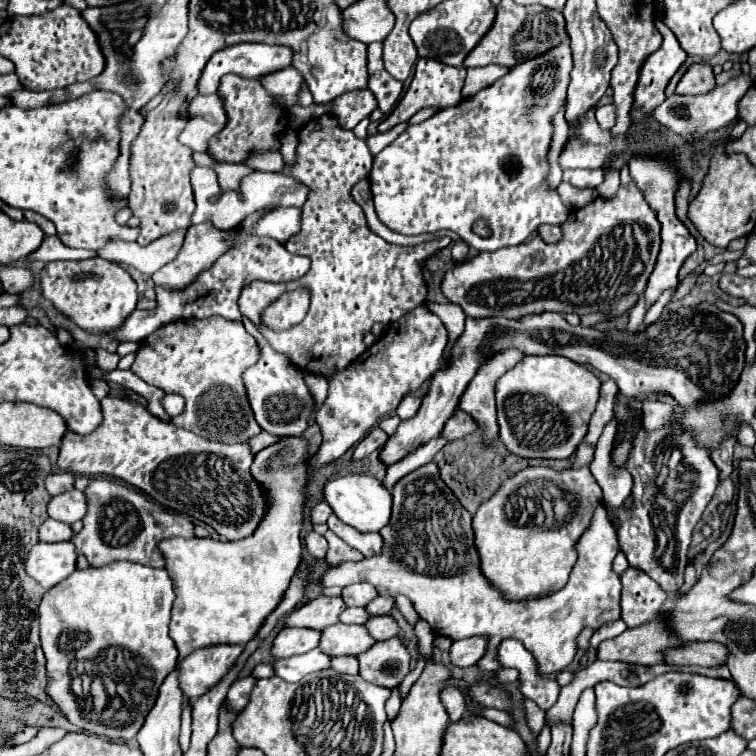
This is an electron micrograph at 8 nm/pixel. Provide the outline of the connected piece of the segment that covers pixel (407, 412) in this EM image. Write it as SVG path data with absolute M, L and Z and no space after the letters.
M406 395L406 397L400 401L400 405L398 405L398 409L396 409L396 415L398 415L400 419L410 419L410 417L414 417L414 415L416 415L416 411L418 411L420 403L422 403L422 399L420 399L420 397Z

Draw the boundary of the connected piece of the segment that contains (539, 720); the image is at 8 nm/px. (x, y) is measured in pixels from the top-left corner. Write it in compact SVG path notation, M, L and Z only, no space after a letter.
M524 699L524 711L526 711L526 723L528 723L532 735L538 735L544 727L544 711L540 711L538 705L532 703L530 699Z

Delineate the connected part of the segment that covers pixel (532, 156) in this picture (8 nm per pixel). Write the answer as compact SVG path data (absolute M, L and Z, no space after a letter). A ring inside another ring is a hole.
M558 45L552 53L544 53L544 57L534 57L532 61L524 61L524 65L512 67L500 81L464 99L460 105L442 109L420 125L410 125L374 157L370 187L378 219L400 235L454 231L478 251L520 245L536 233L536 227L542 223L560 225L564 217L568 217L568 209L562 205L558 193L548 191L544 185L544 155L550 147L550 119L566 99L570 69L570 45ZM476 221L484 221L490 227L488 237L480 237L472 231Z

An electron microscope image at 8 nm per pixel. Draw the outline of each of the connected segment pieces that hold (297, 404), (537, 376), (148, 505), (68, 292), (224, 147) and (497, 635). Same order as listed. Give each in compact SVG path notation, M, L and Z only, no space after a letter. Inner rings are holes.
M245 317L242 318L246 331L256 339L258 347L260 347L260 359L258 363L254 363L250 369L246 369L244 373L244 387L248 393L248 401L250 407L254 411L256 423L276 435L276 437L292 437L292 435L300 435L312 415L312 397L308 393L308 387L304 381L298 381L298 369L282 355L276 353L266 341L264 337L260 337L260 333L256 331L256 327Z
M526 355L496 381L500 441L526 459L568 459L584 439L600 379L584 365L558 355Z
M90 479L84 489L86 495L86 515L82 519L84 527L74 535L72 543L78 553L84 553L92 567L100 567L112 561L134 561L148 567L164 567L164 559L158 551L158 541L168 537L194 537L192 521L184 515L168 513L162 505L148 501L146 495L126 487L120 481L110 479Z
M92 257L84 261L50 261L40 271L40 287L42 295L54 303L64 315L68 315L78 327L90 333L108 333L108 329L116 329L138 303L136 283L128 271L124 271L118 263ZM78 273L94 273L96 279L88 281L72 281L72 275Z
M226 74L220 79L218 93L226 99L224 105L228 113L228 125L210 143L210 155L214 159L226 163L240 163L252 149L280 147L278 133L282 133L282 129L286 128L287 117L274 109L271 96L262 89L260 81L238 79L234 74Z
M432 463L422 465L420 469L408 473L408 477L398 481L398 485L392 489L392 497L394 497L394 503L392 503L390 523L380 529L380 535L384 539L382 551L378 555L374 555L370 559L362 559L358 563L346 561L342 565L328 565L326 573L318 581L318 585L322 589L334 587L334 585L346 587L352 583L366 581L376 587L378 595L408 597L414 603L416 613L424 621L430 623L432 633L450 637L452 641L466 639L466 637L486 637L486 641L488 641L486 653L476 663L476 667L486 673L500 669L500 665L496 665L496 645L502 639L514 637L514 639L522 641L524 647L536 657L536 661L540 665L540 673L556 675L574 659L576 649L578 649L576 637L582 631L582 627L596 629L606 621L620 619L620 587L622 585L620 585L620 577L612 571L612 559L618 553L618 541L616 541L616 533L614 533L612 525L608 523L604 507L600 507L600 505L596 507L588 529L578 539L576 565L570 573L568 583L560 591L540 597L540 599L530 599L530 601L504 601L500 597L500 593L496 593L496 589L492 589L480 573L480 557L476 553L474 533L472 533L472 515L460 505L460 501L456 501L452 491L444 485L436 465L432 465Z

